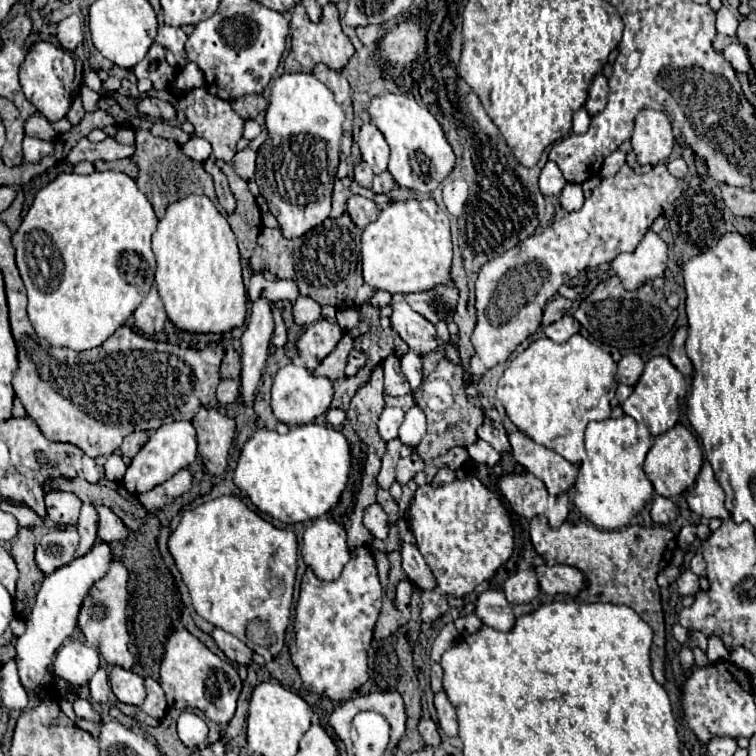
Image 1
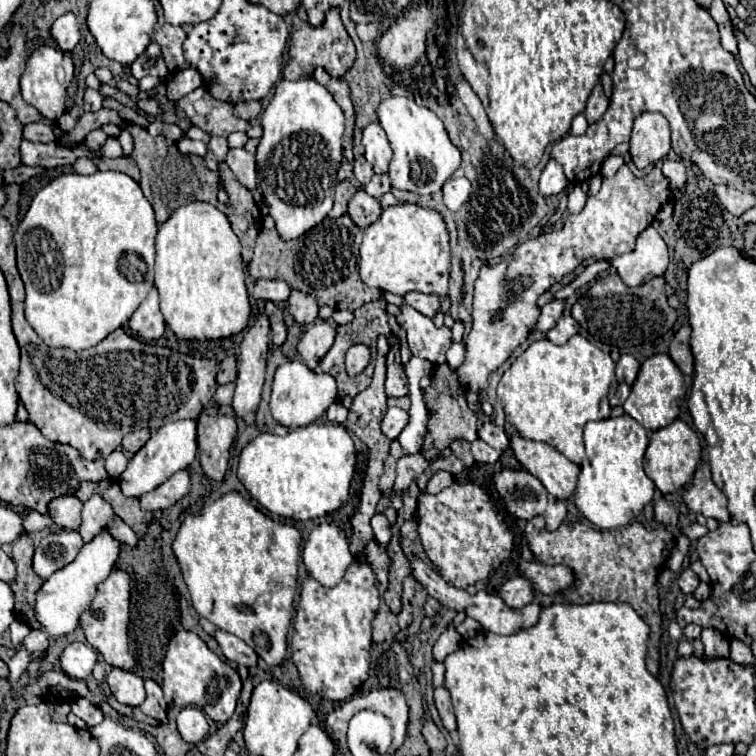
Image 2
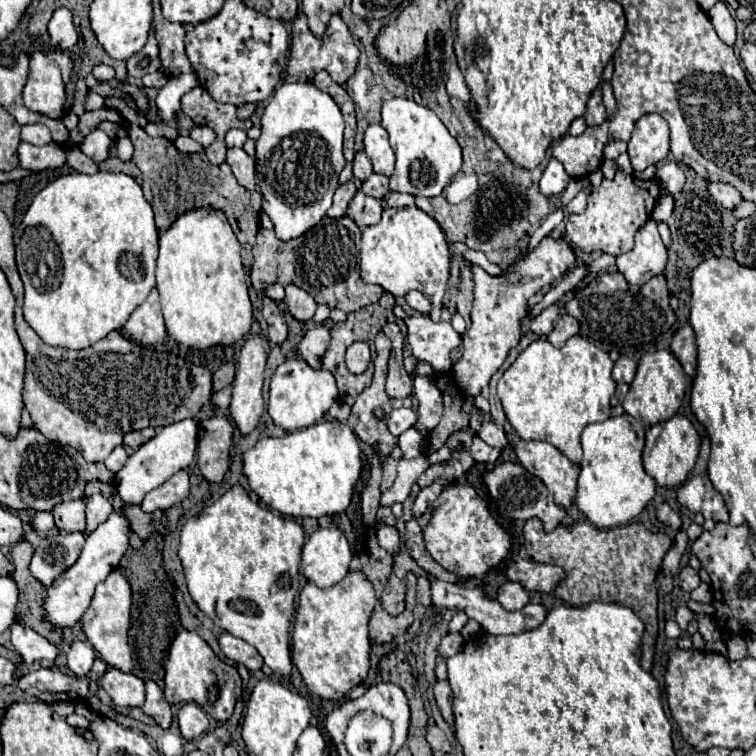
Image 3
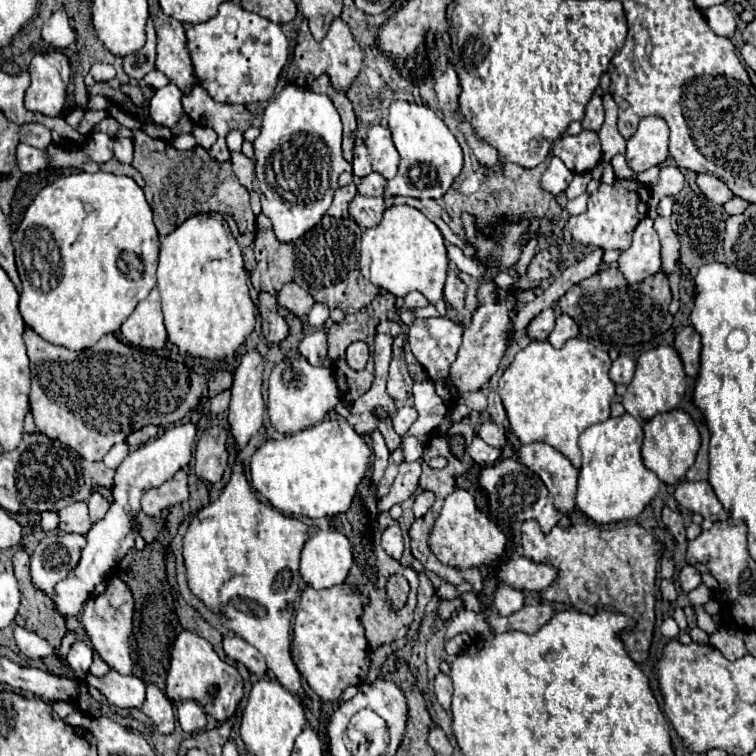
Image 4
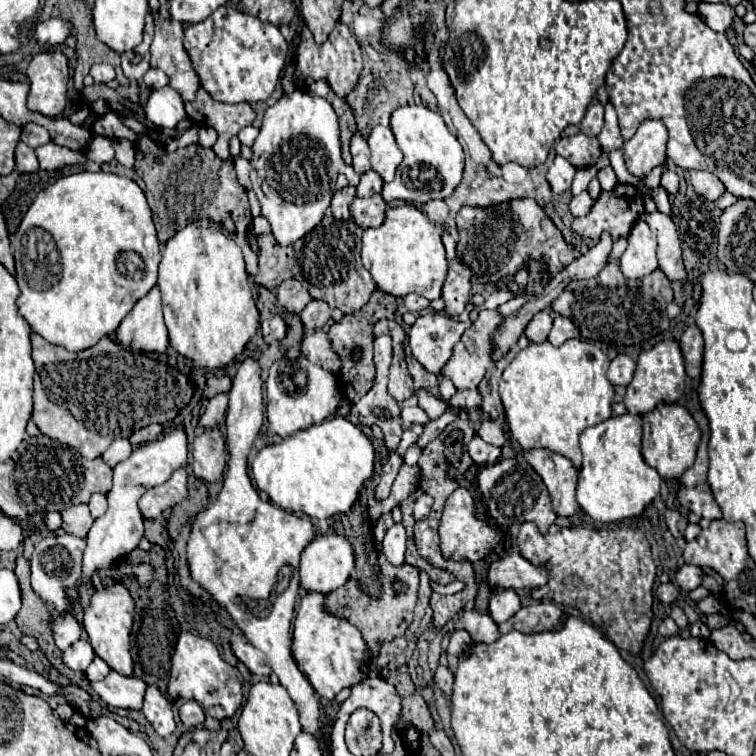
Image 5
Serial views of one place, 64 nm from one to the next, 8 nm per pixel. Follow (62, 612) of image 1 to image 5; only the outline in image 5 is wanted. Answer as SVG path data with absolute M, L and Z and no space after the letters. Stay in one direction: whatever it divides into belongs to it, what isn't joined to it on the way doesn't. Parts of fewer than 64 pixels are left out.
M184 430L166 432L166 436L160 436L154 442L148 442L144 446L138 446L132 456L120 464L114 466L114 486L108 492L108 512L94 520L88 536L86 536L86 550L84 550L84 570L80 578L80 586L90 584L92 574L100 566L110 566L116 560L122 558L122 554L130 554L138 548L138 542L144 536L144 520L138 510L140 496L162 482L168 480L168 476L180 468L186 466L188 460L188 438Z

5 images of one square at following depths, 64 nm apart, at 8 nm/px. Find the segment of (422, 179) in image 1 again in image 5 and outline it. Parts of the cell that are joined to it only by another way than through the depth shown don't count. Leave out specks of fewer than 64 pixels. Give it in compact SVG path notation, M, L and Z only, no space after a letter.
M400 106L394 110L390 126L404 160L396 170L396 178L382 188L384 202L406 200L424 204L434 198L448 198L462 180L464 152L456 136L446 128L442 116L426 106Z

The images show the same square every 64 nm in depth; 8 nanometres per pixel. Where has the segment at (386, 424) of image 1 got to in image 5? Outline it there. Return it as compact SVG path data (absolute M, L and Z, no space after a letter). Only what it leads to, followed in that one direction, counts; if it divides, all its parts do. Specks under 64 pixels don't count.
M414 406L414 408L402 408L402 428L410 428L412 424L424 426L428 420L430 420L428 414L426 414L420 406Z

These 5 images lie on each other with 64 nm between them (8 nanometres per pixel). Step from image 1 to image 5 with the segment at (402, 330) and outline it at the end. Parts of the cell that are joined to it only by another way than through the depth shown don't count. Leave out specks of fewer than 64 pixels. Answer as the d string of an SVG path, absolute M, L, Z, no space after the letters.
M420 314L410 328L410 348L414 358L432 374L440 376L440 370L452 356L454 344L460 340L468 322L452 320L442 314Z

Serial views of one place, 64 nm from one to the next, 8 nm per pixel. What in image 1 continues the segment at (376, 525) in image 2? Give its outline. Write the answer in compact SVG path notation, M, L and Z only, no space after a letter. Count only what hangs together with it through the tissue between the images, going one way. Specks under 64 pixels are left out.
M372 504L368 510L366 510L366 516L364 516L364 526L374 534L374 538L378 540L386 540L388 536L388 516L386 512L378 506L378 504Z

